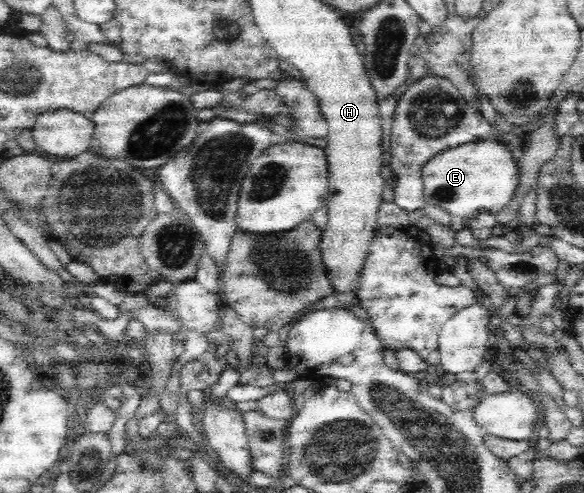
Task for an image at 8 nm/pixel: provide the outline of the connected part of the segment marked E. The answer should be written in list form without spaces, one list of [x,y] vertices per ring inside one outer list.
[[[477,140],[476,142],[464,143],[454,149],[442,151],[434,155],[421,169],[423,177],[426,204],[438,205],[444,208],[451,216],[475,218],[481,213],[498,214],[511,202],[515,201],[520,185],[520,168],[518,159],[500,141]]]

